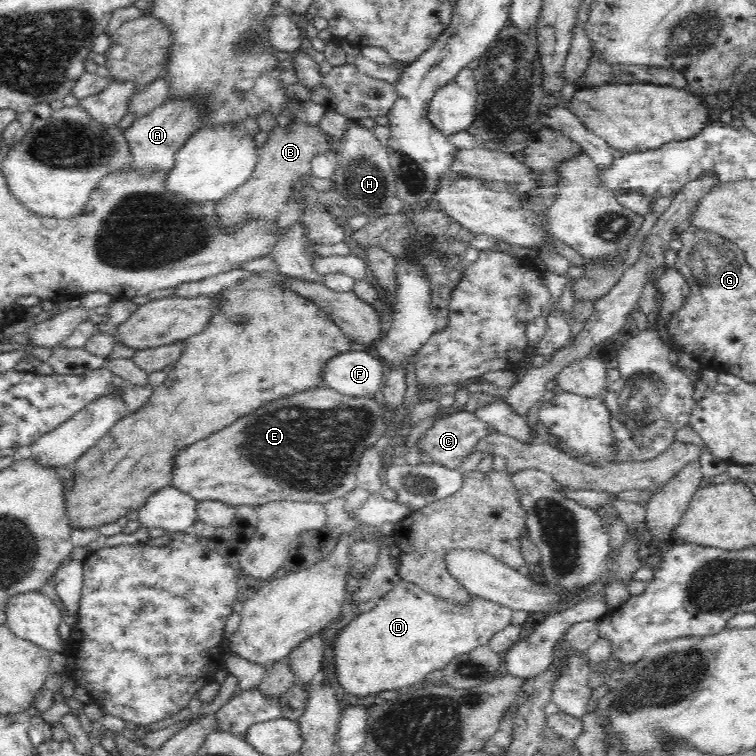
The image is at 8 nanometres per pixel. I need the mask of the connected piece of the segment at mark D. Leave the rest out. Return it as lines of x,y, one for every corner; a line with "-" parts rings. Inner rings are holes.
401,580
398,584
394,585
393,590
383,596
380,600
376,600
376,607
370,612
364,612
356,617
350,624
338,635
335,642
335,662
338,681
344,690
357,697
376,695
384,690
399,690
404,686
420,686
423,679
426,679
428,674
435,670
444,671
444,668
448,667
448,664
452,662
457,656
474,652
476,648
488,645
490,639
496,632
504,630
510,622
512,622
513,611
510,608
505,608
500,604
492,603
478,596
469,596
469,602
465,604
456,603
456,601
450,601
444,597
432,594
432,592
426,591
416,583

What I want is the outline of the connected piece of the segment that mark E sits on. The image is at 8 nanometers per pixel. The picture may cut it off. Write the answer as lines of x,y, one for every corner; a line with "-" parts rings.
308,388
304,392
272,400
248,416
238,418
228,428
222,428
220,432
180,450
172,460
170,485
199,503
216,501
233,507
259,507
276,500
296,500
328,504
356,488
356,469
361,452
375,444
387,430
388,420
382,404
374,399
348,397
328,388

